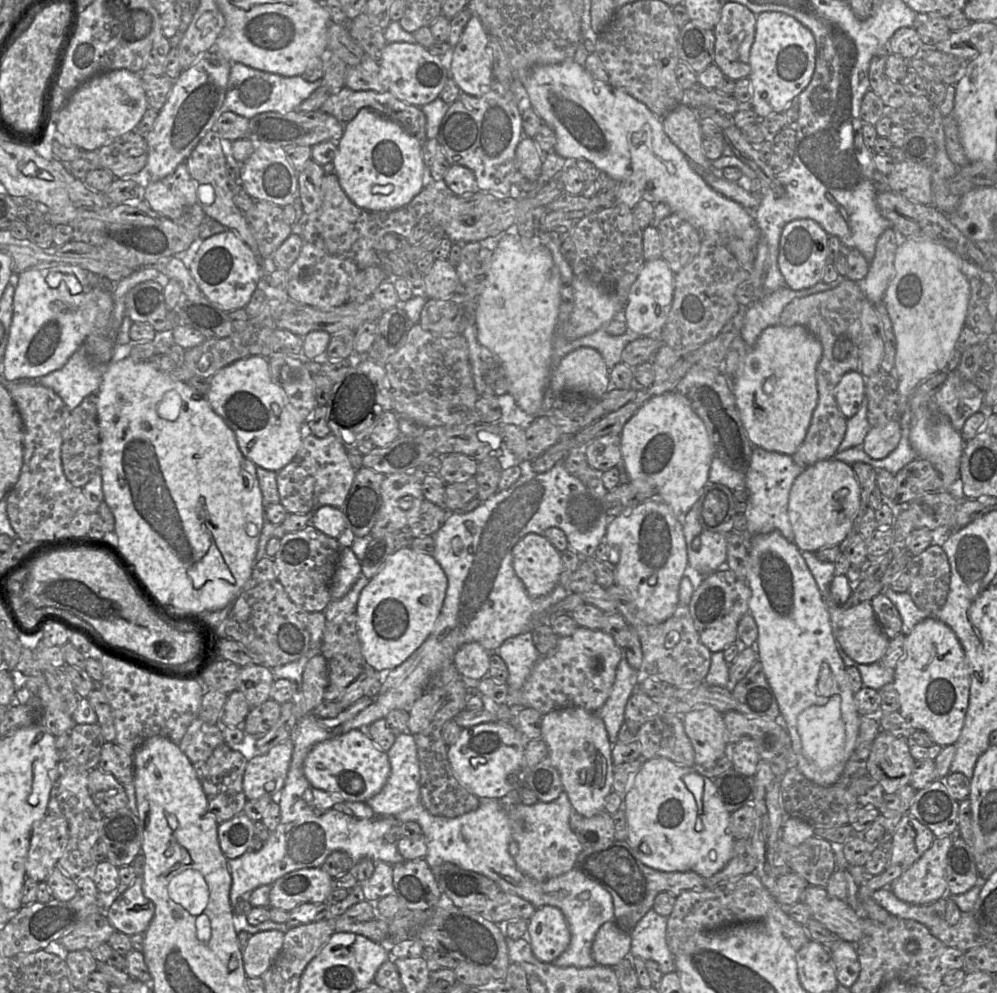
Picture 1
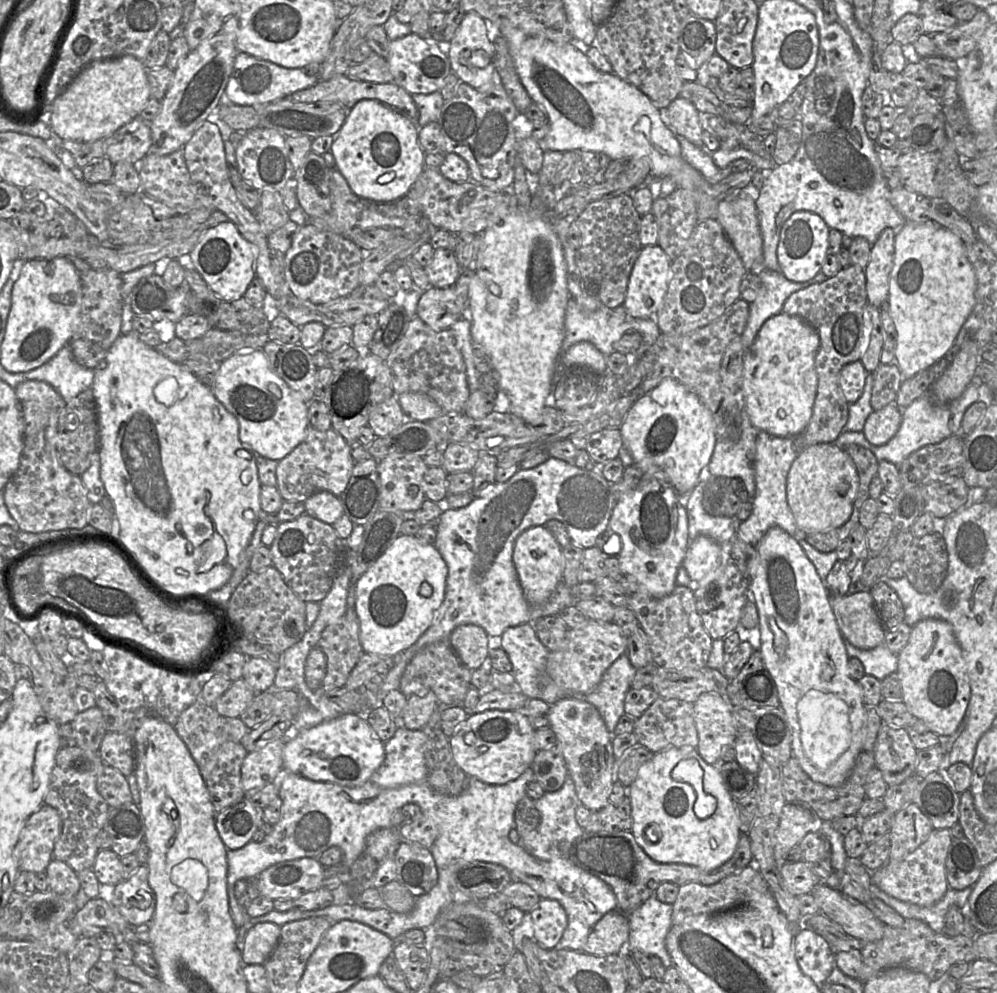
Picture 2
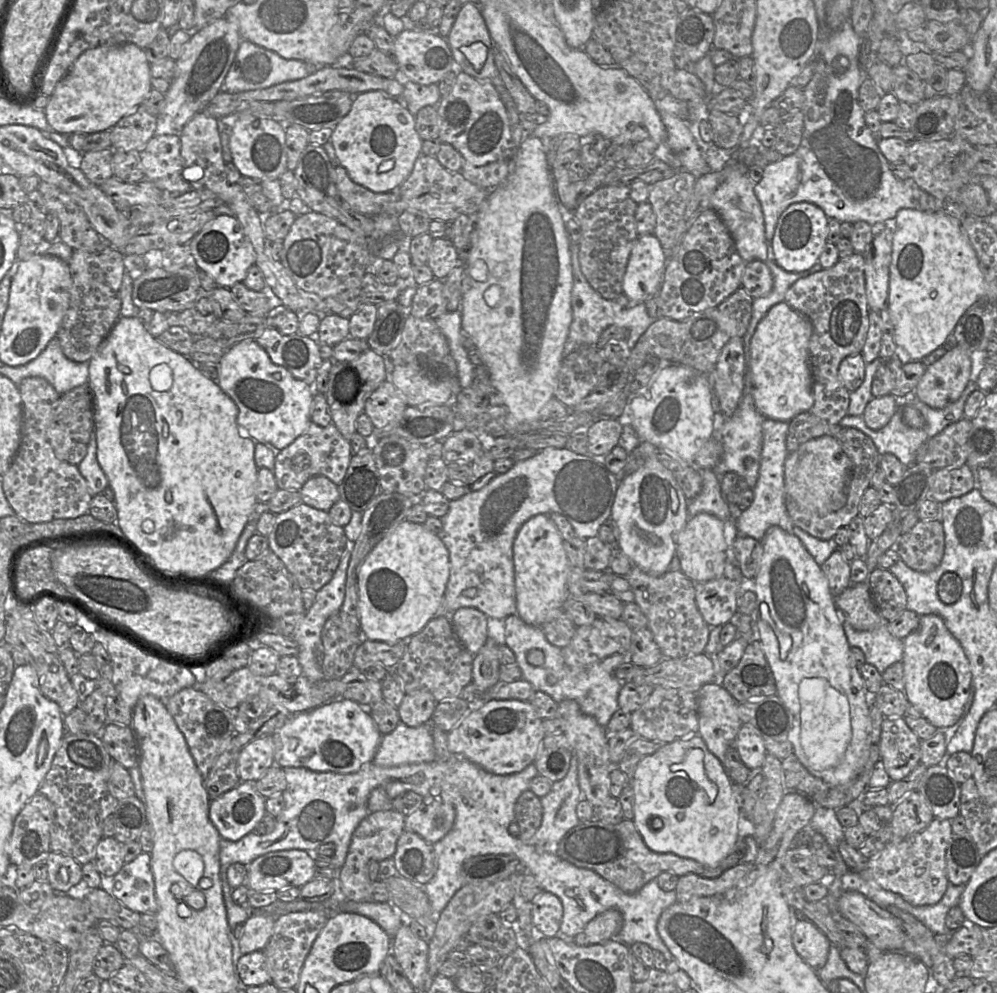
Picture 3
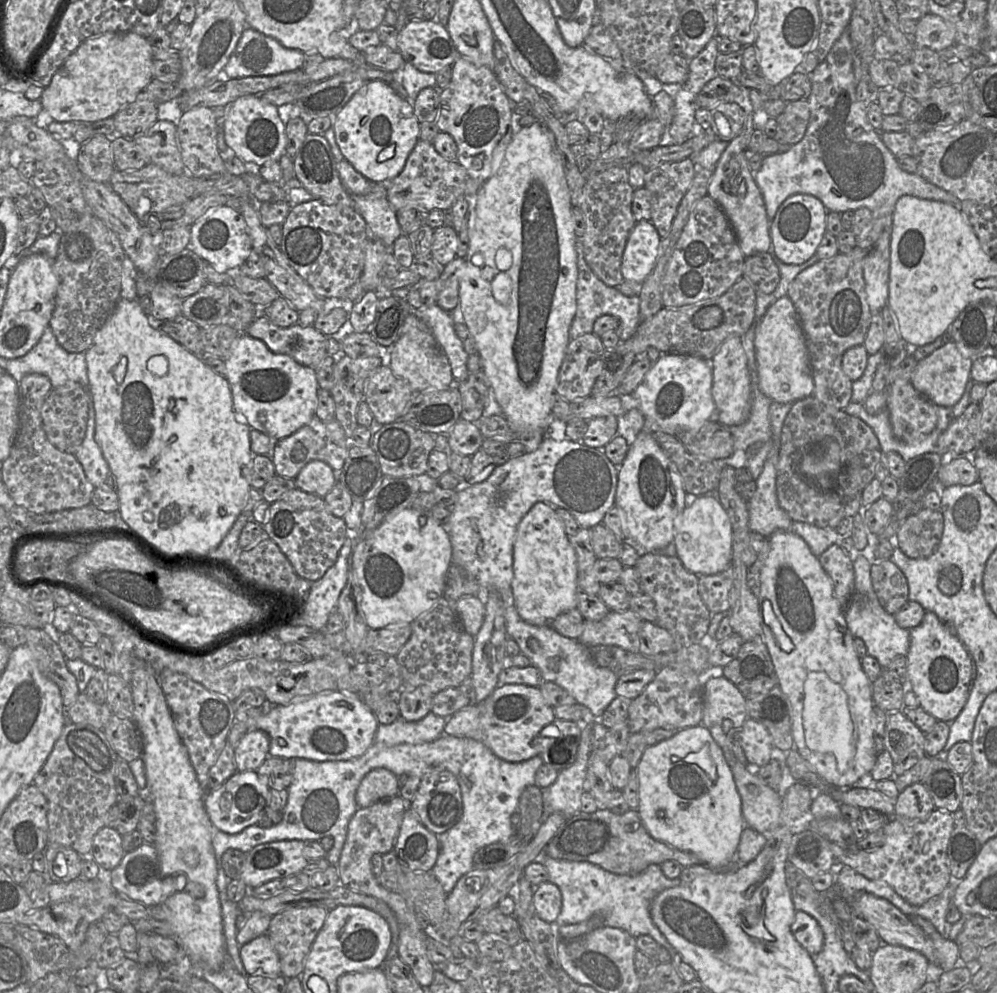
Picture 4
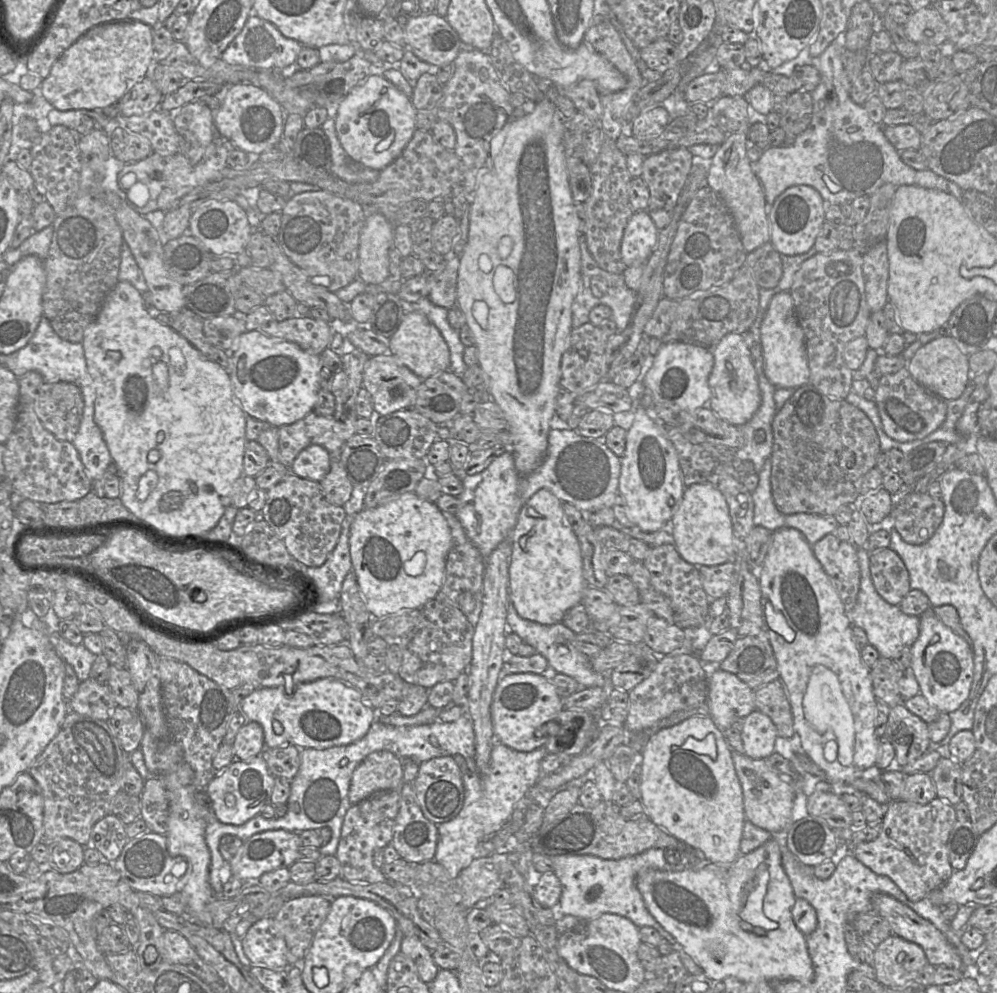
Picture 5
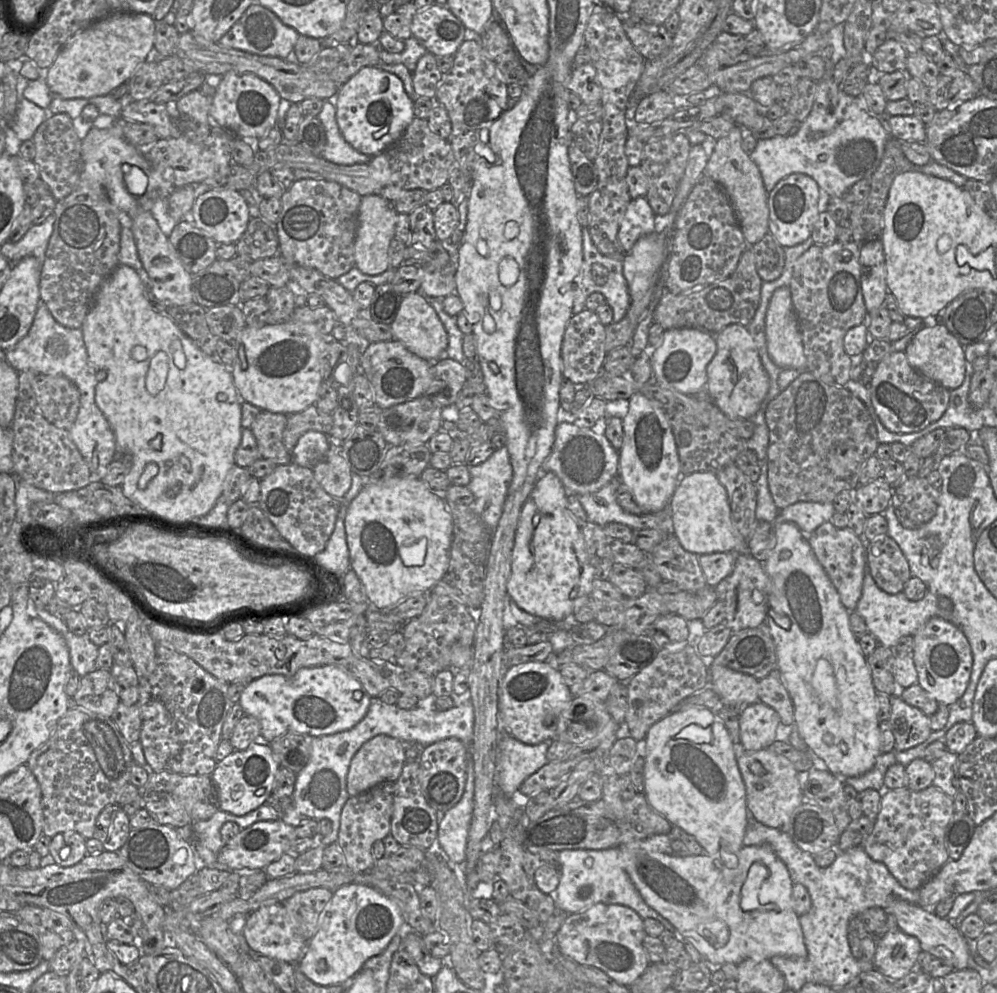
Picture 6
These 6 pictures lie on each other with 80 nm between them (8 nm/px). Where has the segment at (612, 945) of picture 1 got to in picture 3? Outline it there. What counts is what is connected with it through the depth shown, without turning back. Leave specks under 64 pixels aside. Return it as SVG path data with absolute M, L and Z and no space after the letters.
M606 910L592 920L572 940L579 946L599 944L617 937L623 925L623 918L619 910Z

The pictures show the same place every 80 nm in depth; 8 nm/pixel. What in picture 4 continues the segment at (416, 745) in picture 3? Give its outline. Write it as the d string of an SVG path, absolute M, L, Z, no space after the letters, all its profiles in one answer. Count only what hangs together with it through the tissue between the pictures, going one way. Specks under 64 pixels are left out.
M432 713L415 722L399 716L393 723L378 725L375 743L392 747L400 744L424 744L437 740L445 729L445 719Z

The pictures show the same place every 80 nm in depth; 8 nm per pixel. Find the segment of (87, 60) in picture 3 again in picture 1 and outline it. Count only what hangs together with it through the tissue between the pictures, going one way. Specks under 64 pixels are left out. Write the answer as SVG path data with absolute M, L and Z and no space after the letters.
M127 69L106 71L89 78L71 94L66 105L58 113L56 128L80 150L99 150L123 134L136 130L148 107L141 73Z

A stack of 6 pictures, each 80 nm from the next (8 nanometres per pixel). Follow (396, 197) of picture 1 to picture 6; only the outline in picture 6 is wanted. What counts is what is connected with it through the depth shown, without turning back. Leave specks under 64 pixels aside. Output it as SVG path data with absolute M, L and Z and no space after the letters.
M366 66L338 91L336 121L344 139L357 151L373 157L404 133L415 118L414 103L401 79L378 66Z

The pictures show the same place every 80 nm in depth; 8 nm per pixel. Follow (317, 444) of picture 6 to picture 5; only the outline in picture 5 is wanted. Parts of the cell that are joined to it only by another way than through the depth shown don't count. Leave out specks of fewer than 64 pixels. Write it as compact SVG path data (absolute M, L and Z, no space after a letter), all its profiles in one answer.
M310 445L302 450L291 466L291 472L301 478L320 482L329 472L331 456L320 445Z

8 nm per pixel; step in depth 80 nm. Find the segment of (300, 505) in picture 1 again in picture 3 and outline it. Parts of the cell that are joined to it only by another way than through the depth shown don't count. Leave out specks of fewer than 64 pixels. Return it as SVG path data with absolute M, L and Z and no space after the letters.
M310 422L301 436L280 451L271 445L267 446L276 455L273 472L278 488L298 492L309 478L318 475L327 477L339 486L352 457L350 441L343 437L333 423L321 427Z

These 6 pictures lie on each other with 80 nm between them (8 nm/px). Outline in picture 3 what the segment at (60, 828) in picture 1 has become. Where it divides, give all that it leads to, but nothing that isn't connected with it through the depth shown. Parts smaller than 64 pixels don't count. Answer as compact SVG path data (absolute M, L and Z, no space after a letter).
M40 792L31 797L15 817L6 844L11 865L31 867L46 861L50 849L50 831L55 818L53 804Z

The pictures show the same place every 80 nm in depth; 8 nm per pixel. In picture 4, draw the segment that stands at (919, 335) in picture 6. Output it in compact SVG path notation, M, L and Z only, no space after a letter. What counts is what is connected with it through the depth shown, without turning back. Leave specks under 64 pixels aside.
M951 341L918 361L911 382L914 388L932 404L944 407L953 406L960 401L965 391L971 366L972 359L958 349L955 341Z

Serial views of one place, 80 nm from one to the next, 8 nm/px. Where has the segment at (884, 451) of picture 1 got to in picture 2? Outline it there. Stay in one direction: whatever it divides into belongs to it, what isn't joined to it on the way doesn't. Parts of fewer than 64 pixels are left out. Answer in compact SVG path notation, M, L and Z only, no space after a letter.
M890 403L868 416L863 433L869 443L882 446L889 442L898 432L902 415L897 403Z

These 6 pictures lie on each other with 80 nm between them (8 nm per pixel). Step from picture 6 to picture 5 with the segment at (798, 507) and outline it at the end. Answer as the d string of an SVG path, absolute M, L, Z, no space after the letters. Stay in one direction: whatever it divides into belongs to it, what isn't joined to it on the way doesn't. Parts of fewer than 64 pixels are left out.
M796 513L785 516L785 527L798 530L812 546L838 526L835 516Z

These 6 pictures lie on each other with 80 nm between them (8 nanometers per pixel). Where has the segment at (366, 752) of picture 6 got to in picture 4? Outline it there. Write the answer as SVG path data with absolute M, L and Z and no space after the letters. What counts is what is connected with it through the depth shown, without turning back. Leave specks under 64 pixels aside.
M385 768L371 770L356 791L356 803L365 808L399 794L401 779Z

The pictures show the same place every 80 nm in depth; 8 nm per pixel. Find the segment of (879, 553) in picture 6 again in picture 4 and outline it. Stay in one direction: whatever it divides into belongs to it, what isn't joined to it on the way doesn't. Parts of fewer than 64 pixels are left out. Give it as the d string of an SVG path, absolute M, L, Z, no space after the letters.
M874 559L871 581L880 604L889 614L895 615L909 600L907 579L891 559Z

